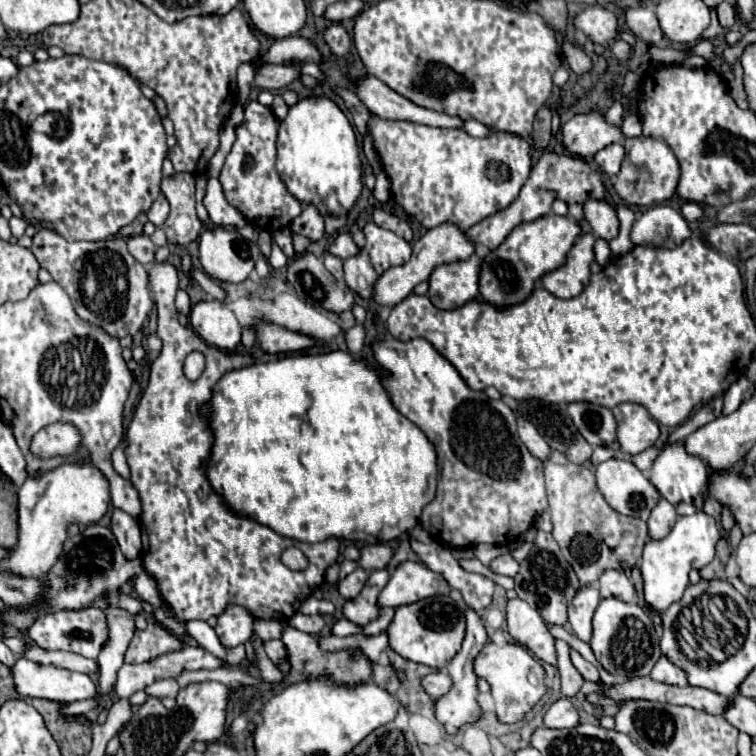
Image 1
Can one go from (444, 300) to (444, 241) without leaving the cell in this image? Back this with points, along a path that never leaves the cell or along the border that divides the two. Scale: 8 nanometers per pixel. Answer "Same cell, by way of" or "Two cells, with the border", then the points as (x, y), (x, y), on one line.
Two cells, with the border (428, 281), (429, 276), (431, 276), (433, 270), (435, 270), (437, 266), (446, 263), (460, 262), (461, 260), (468, 260), (474, 253), (478, 252)

